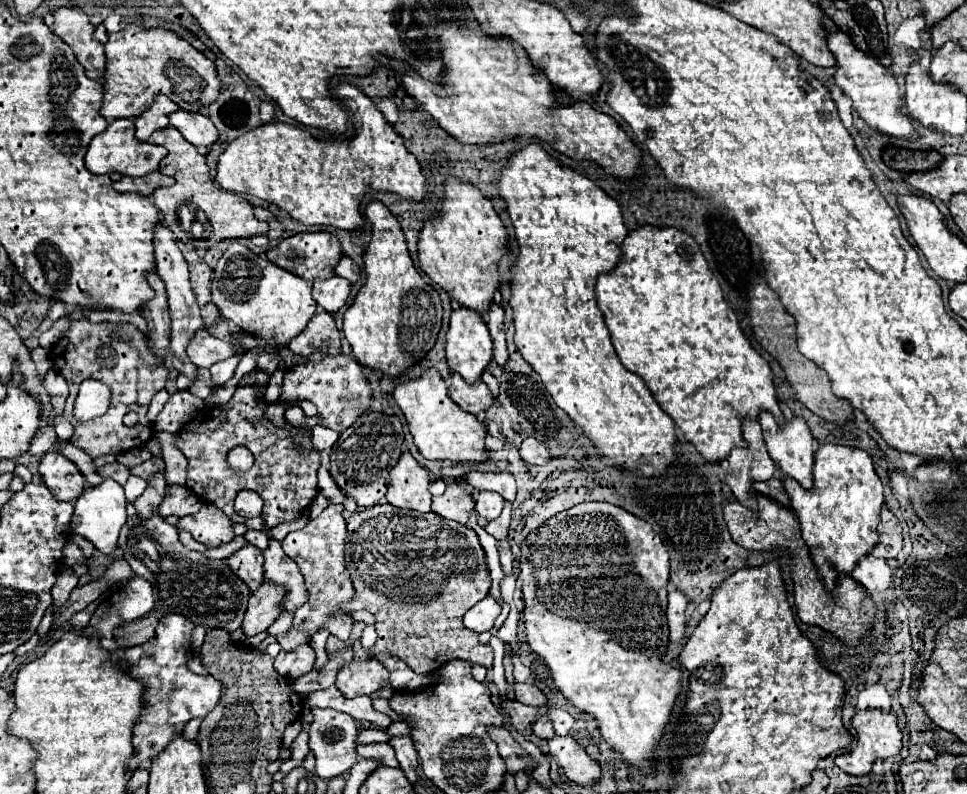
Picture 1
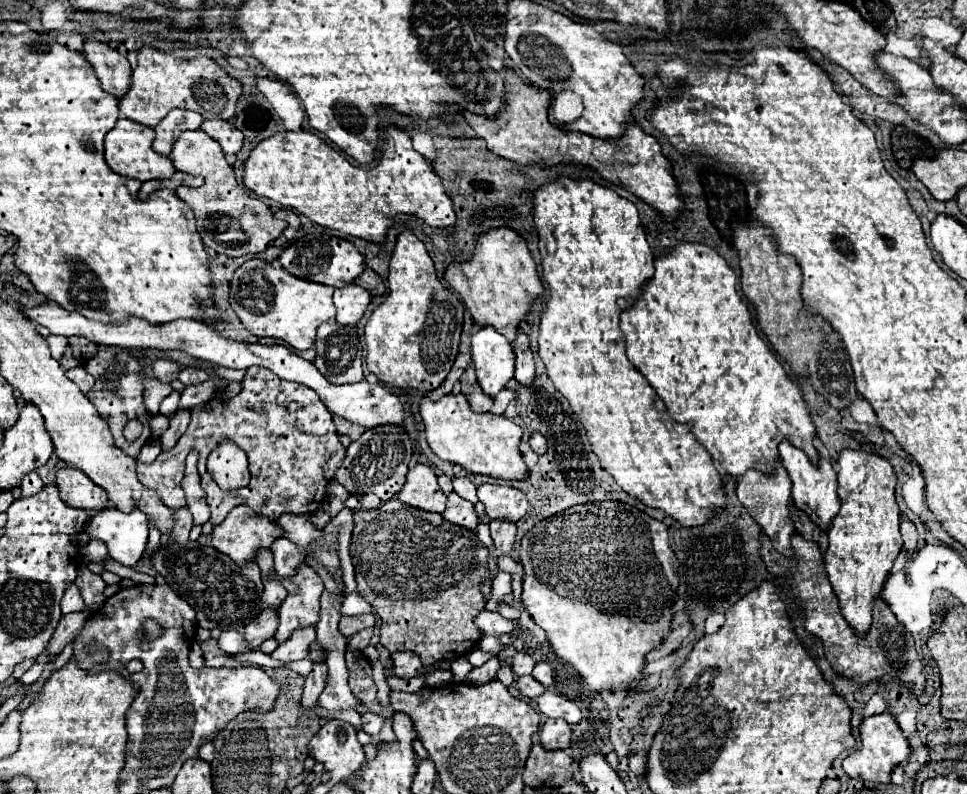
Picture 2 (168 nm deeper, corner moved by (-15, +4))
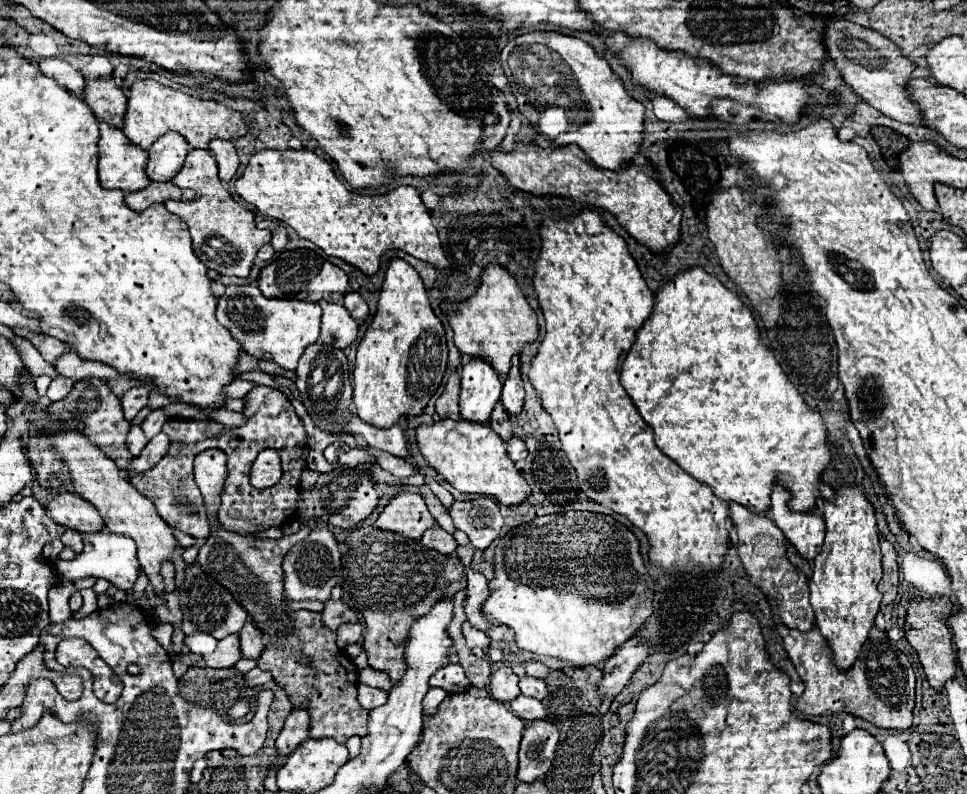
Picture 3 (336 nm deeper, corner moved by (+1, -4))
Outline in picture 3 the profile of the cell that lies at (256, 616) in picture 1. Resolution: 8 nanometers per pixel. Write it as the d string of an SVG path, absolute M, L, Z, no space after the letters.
M236 634L222 638L212 654L204 656L204 668L232 668L240 660L240 650L236 646Z

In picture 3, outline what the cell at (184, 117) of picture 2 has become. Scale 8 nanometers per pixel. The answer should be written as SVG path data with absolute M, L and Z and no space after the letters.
M164 134L162 138L158 138L148 150L150 154L146 164L148 178L158 182L172 180L184 166L188 148L190 146L184 142L184 138L180 138L180 134Z

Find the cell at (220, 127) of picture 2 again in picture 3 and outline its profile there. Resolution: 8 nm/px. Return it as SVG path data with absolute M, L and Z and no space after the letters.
M216 138L216 142L212 142L212 146L210 146L210 152L214 154L214 158L218 162L220 180L230 182L232 176L236 174L236 170L240 168L240 160L238 160L238 154L236 154L234 144L230 140Z

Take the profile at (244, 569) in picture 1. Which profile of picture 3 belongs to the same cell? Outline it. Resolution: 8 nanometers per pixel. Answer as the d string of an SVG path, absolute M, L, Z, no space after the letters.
M246 622L244 628L238 634L240 638L240 652L242 658L250 658L250 660L258 660L262 650L266 648L264 638L260 638L260 630L256 630L256 626L252 626L252 622Z

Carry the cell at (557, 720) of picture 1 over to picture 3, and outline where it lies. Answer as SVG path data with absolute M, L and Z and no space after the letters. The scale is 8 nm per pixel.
M522 694L510 702L510 710L522 720L542 720L542 718L546 718L546 710L544 710L542 702L536 700L536 698L522 696Z

